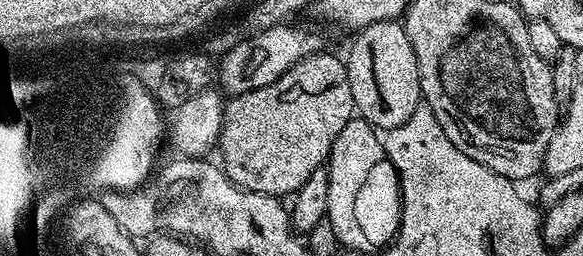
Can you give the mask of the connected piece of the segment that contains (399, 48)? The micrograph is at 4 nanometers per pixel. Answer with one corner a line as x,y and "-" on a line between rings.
402,21
374,22
358,31
354,38
351,51
345,54
345,65
356,111
383,132
405,124
421,105
421,95
417,56

